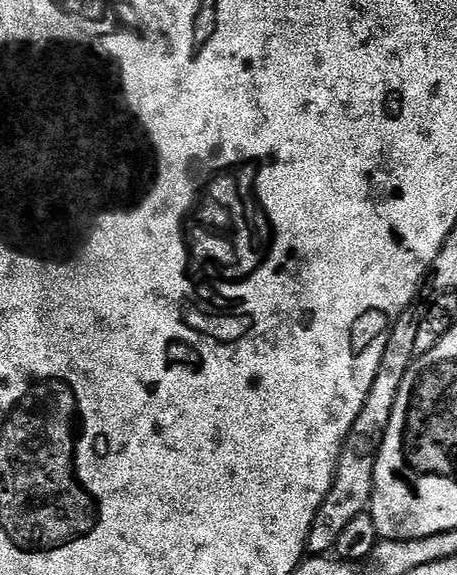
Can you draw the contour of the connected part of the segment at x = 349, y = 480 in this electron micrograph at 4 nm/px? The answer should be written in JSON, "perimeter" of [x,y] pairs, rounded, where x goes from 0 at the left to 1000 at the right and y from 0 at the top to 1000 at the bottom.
{"perimeter":[[[899,534],[882,541],[882,548],[851,574],[847,610],[838,614],[829,645],[821,645],[821,666],[812,666],[812,680],[803,680],[794,715],[786,715],[777,736],[768,736],[768,750],[751,770],[733,812],[724,854],[716,854],[716,868],[707,868],[707,882],[689,889],[689,910],[681,910],[681,923],[672,930],[667,946],[678,963],[726,963],[733,944],[742,944],[742,929],[766,913],[768,903],[777,903],[777,896],[801,890],[816,877],[821,805],[829,798],[829,784],[838,777],[847,743],[856,736],[856,715],[864,715],[864,690],[873,687],[882,652],[891,652],[897,635],[912,621],[908,588],[917,584],[917,562],[923,550],[919,536],[912,539],[912,534]]]}

